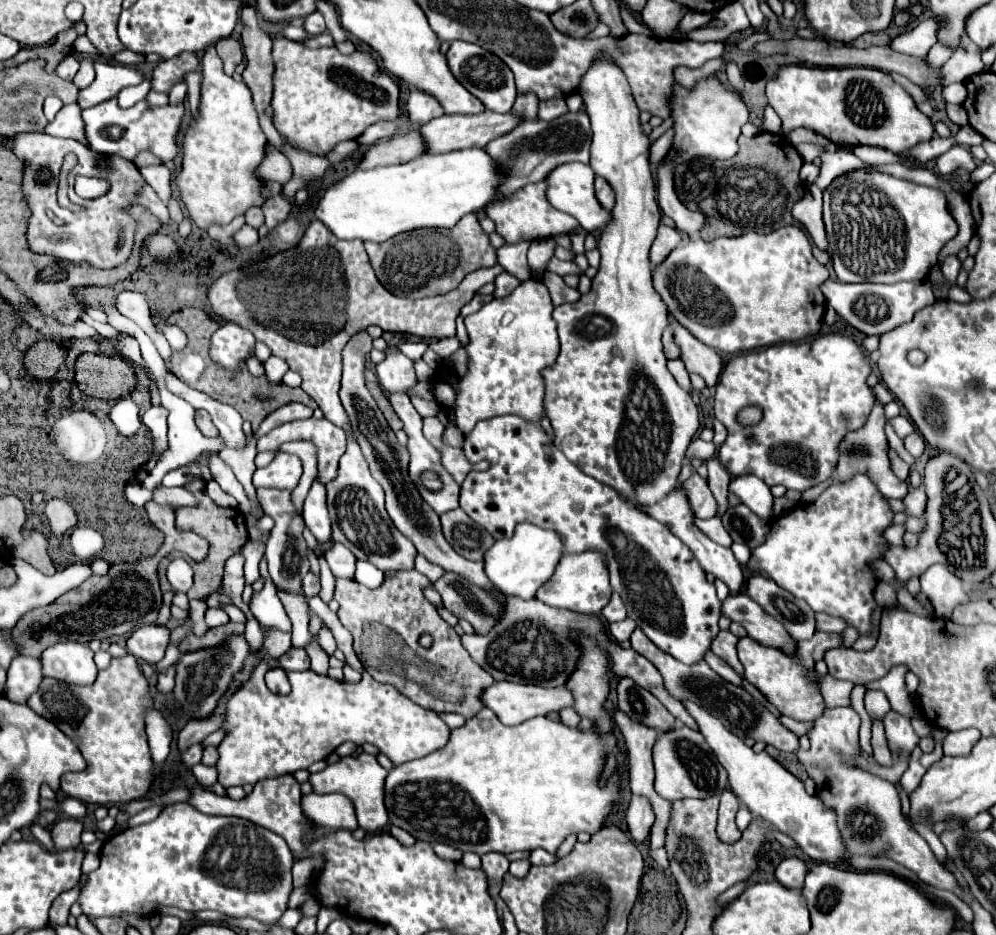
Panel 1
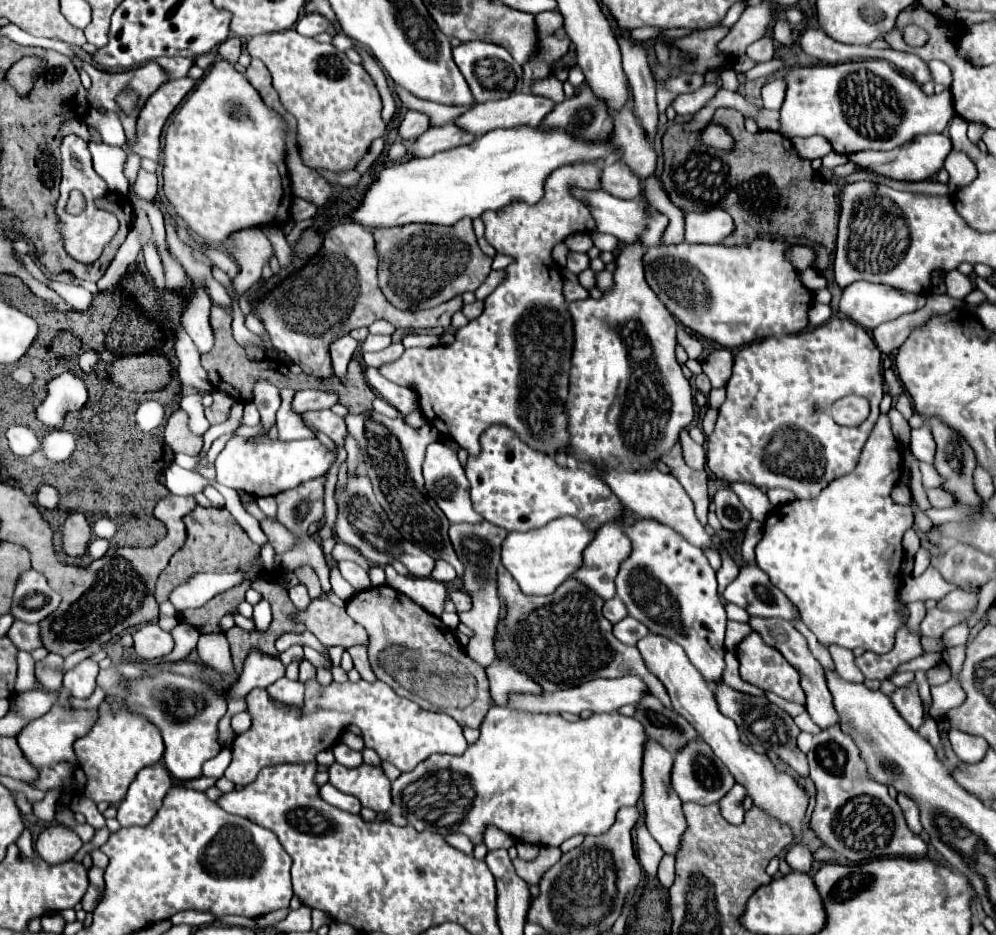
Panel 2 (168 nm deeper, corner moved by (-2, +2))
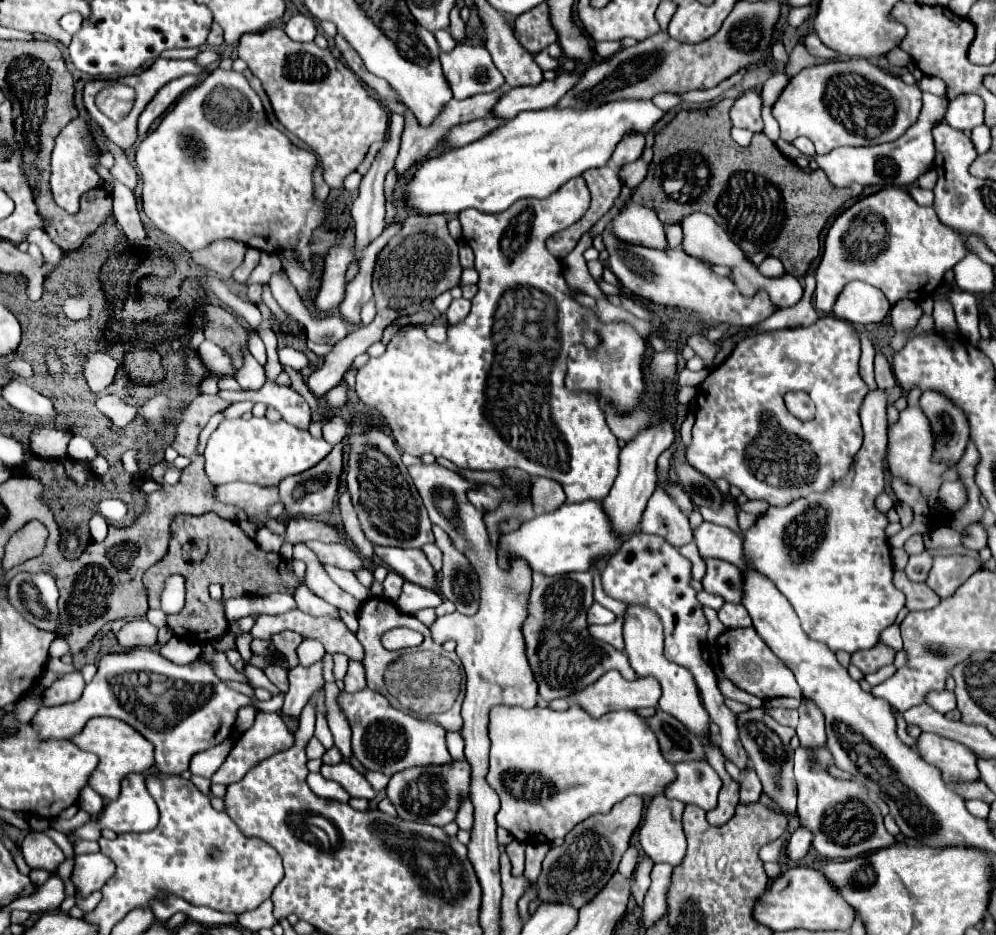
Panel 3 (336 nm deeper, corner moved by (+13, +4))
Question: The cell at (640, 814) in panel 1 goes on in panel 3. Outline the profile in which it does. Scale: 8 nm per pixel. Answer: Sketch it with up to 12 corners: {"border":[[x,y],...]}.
{"border":[[640,854],[632,894],[638,906],[650,888],[652,860]]}

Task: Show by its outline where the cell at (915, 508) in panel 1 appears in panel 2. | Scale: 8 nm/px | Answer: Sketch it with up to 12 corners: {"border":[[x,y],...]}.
{"border":[[943,488],[927,490],[933,508],[949,508],[953,496]]}

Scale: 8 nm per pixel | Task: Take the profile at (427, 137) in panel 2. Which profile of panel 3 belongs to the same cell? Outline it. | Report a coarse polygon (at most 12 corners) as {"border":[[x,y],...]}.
{"border":[[488,116],[448,132],[448,148],[484,138],[504,120]]}

